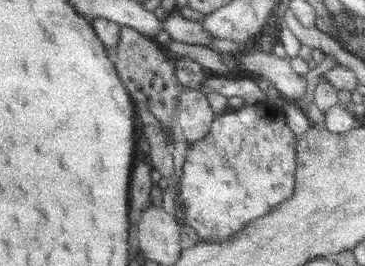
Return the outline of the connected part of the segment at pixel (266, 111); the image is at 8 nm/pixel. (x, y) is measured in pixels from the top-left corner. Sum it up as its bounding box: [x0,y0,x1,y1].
[180,103,298,243]

